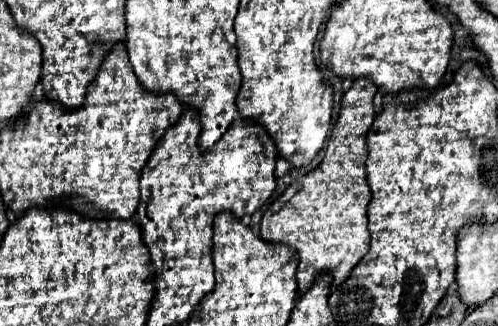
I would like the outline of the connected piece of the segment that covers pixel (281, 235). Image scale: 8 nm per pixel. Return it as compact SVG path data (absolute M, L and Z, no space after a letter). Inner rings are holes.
M355 80L341 98L341 114L327 142L323 160L315 170L301 178L301 188L291 196L279 212L265 212L261 220L261 238L283 242L297 250L299 294L311 288L319 272L331 272L337 288L369 250L367 204L371 200L365 160L367 160L367 130L373 124L373 96L377 88L369 80Z

